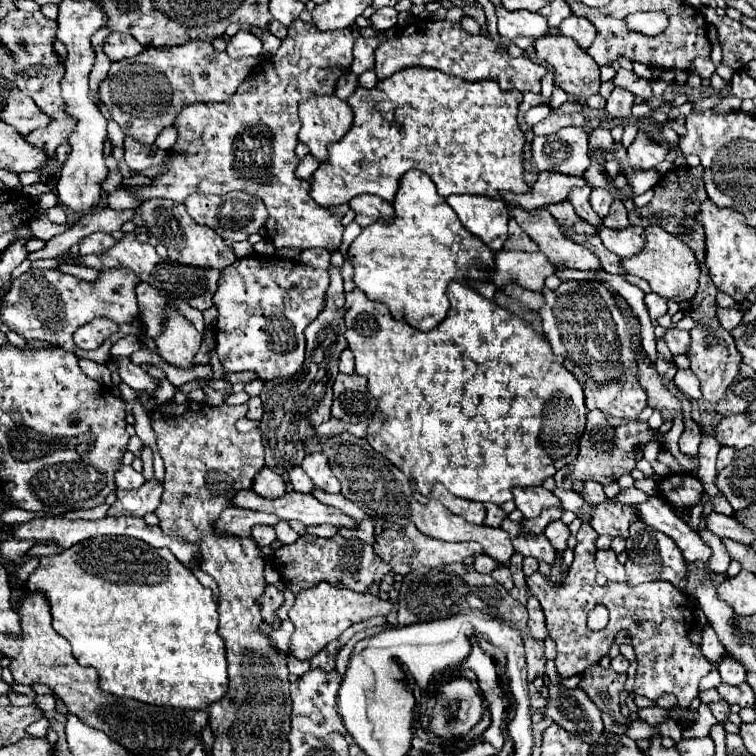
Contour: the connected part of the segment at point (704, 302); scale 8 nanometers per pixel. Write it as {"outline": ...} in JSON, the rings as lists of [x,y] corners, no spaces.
{"outline":[[[700,272],[698,280],[698,292],[688,302],[688,316],[696,322],[696,328],[690,330],[690,346],[688,346],[688,358],[690,358],[690,370],[700,380],[700,390],[704,394],[704,400],[708,402],[720,402],[726,394],[726,388],[732,384],[734,376],[738,374],[738,368],[742,364],[742,354],[738,352],[734,338],[730,332],[726,332],[720,326],[718,320],[718,304],[716,304],[716,288],[712,286],[712,280],[706,272]]]}

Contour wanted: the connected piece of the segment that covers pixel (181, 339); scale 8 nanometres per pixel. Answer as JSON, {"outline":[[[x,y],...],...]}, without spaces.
{"outline":[[[166,306],[164,330],[156,338],[158,354],[172,366],[190,368],[192,358],[202,344],[202,334],[176,308]]]}

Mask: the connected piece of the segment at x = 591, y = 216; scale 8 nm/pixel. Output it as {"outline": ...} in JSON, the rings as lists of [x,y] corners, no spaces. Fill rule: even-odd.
{"outline":[[[592,186],[572,188],[570,194],[568,194],[568,200],[574,206],[574,210],[576,210],[578,216],[582,216],[584,220],[588,220],[592,226],[600,226],[602,220],[600,220],[600,216],[596,216],[596,212],[590,206],[590,192],[592,192]]]}

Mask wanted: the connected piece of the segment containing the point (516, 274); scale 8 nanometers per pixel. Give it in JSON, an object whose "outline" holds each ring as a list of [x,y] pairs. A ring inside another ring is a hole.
{"outline":[[[496,252],[496,274],[492,276],[492,282],[502,288],[508,282],[518,282],[520,286],[542,292],[544,280],[548,276],[556,274],[554,264],[544,258],[542,252]]]}

